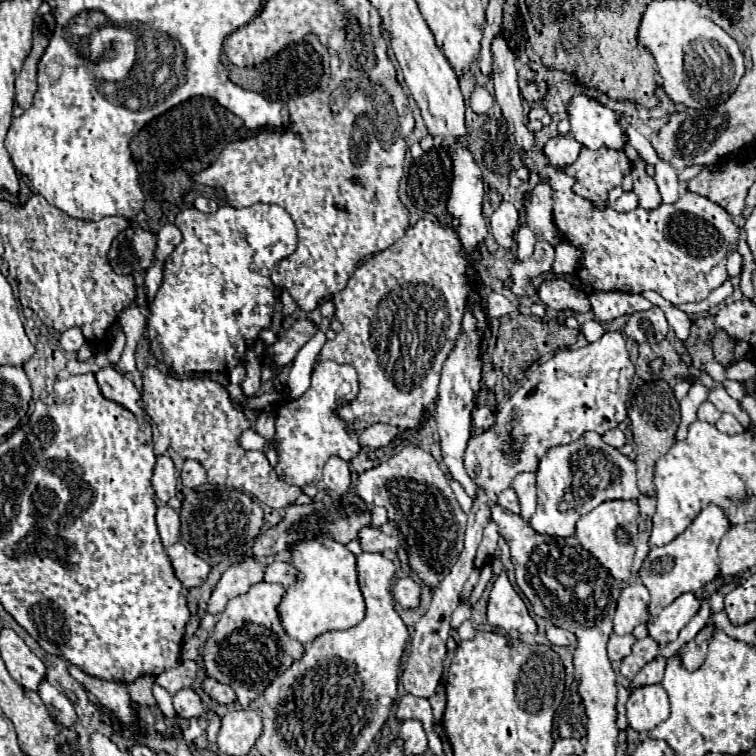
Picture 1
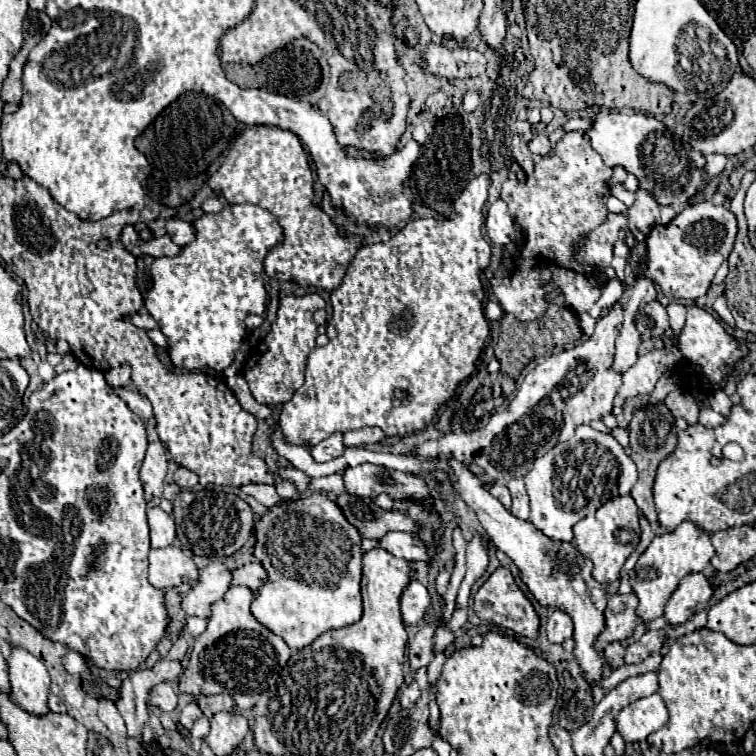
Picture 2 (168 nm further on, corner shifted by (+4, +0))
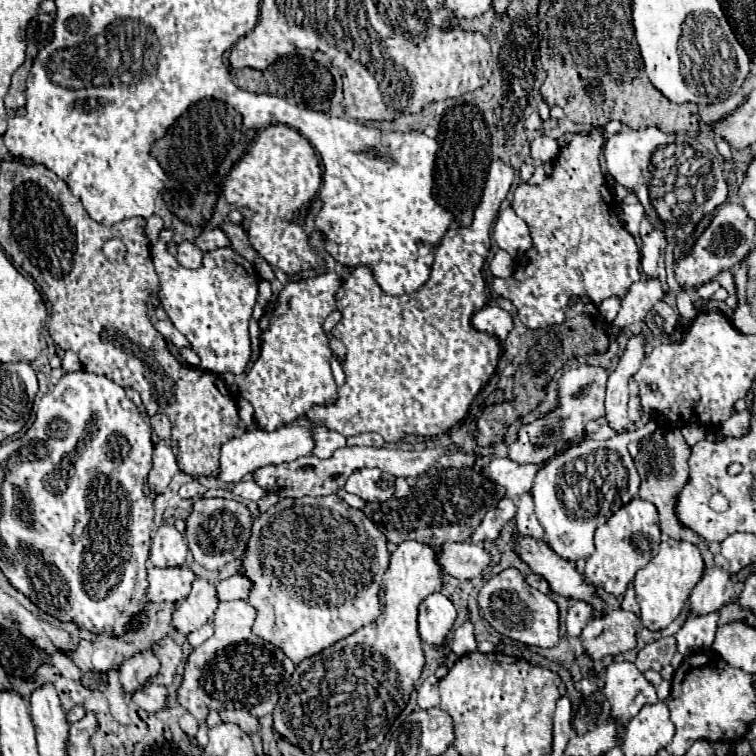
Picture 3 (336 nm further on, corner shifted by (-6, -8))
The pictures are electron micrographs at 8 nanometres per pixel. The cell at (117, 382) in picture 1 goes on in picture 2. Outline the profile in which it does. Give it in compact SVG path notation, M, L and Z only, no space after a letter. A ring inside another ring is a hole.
M116 389L116 393L128 403L128 407L142 419L142 421L148 421L148 419L152 419L154 417L154 413L152 413L152 405L150 405L150 401L144 397L144 395L140 395L138 391L128 391L128 389Z

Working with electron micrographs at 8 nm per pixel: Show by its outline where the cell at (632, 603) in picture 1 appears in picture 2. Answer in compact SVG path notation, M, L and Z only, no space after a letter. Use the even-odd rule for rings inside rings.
M612 595L606 607L606 629L598 635L598 641L612 643L612 641L626 641L634 627L636 627L636 607L638 597L630 595Z

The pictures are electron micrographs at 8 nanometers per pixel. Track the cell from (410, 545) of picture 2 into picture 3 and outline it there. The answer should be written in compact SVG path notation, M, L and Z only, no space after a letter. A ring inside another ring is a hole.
M470 541L464 543L444 543L436 551L436 561L446 575L460 581L478 577L490 563L490 553L482 545Z

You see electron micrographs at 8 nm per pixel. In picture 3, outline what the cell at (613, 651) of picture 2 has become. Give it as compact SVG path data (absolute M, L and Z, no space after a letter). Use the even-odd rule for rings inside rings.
M614 661L606 669L604 695L612 703L612 717L618 719L618 731L624 735L626 723L638 715L646 703L656 703L656 689L644 679L634 663Z

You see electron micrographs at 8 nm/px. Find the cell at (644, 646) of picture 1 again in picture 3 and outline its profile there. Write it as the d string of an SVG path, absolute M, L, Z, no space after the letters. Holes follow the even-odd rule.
M664 637L664 639L652 641L644 649L640 649L638 659L634 663L642 673L648 671L648 669L660 671L664 665L668 665L672 661L674 653L676 653L676 639Z

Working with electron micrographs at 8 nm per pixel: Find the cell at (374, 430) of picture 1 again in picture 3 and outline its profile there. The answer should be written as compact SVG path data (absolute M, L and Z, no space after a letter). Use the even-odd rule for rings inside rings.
M362 433L362 435L356 435L356 437L348 437L348 445L368 445L368 447L384 447L384 439L382 435L378 433Z

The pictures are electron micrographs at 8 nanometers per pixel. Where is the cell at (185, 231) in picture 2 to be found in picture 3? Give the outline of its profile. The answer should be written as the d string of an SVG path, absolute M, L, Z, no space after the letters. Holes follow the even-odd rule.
M212 229L212 231L202 231L198 237L192 239L192 243L200 249L200 251L212 251L218 247L228 247L230 241L226 239L226 235L220 229Z

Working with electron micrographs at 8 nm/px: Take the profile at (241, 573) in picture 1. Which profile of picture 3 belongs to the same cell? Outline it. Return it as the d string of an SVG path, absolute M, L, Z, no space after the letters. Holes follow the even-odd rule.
M196 579L192 583L190 595L178 603L178 611L174 613L174 629L182 635L188 635L202 625L214 619L214 611L220 599L216 593L216 585L208 579Z

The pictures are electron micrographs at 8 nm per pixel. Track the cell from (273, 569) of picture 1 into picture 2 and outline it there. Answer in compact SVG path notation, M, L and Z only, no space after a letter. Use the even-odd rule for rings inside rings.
M258 561L246 563L238 569L232 571L232 583L230 585L244 585L248 589L260 589L266 583L266 571L262 569L262 565Z

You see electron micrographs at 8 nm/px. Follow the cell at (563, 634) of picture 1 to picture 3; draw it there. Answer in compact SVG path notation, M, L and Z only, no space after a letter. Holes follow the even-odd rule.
M576 601L566 615L566 635L568 637L578 637L582 629L592 621L592 607L588 603Z

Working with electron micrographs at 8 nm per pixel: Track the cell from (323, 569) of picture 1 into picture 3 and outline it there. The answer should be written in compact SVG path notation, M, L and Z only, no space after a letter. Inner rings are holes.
M326 495L326 497L300 497L300 499L284 499L276 505L272 505L268 511L260 513L256 519L254 519L254 527L252 527L252 537L250 537L250 547L246 549L246 555L244 555L244 573L254 581L254 587L250 591L250 597L248 597L248 603L258 611L256 615L256 621L254 621L254 627L252 631L274 643L278 649L282 649L296 665L302 661L302 659L308 659L320 651L324 651L326 647L334 645L336 641L352 635L354 631L358 631L360 627L364 625L370 625L376 621L376 617L380 615L380 601L378 601L378 591L380 591L380 577L382 573L386 571L388 567L388 561L390 561L390 555L386 551L386 537L374 527L374 523L370 523L370 519L358 511L358 509L352 509L348 503L344 503L340 497L336 495Z

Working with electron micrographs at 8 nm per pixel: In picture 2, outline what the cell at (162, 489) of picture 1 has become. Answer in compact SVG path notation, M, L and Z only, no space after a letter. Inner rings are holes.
M160 441L150 443L146 457L144 457L144 463L140 467L142 485L150 497L162 497L166 467L168 467L168 457L166 457L164 445Z

